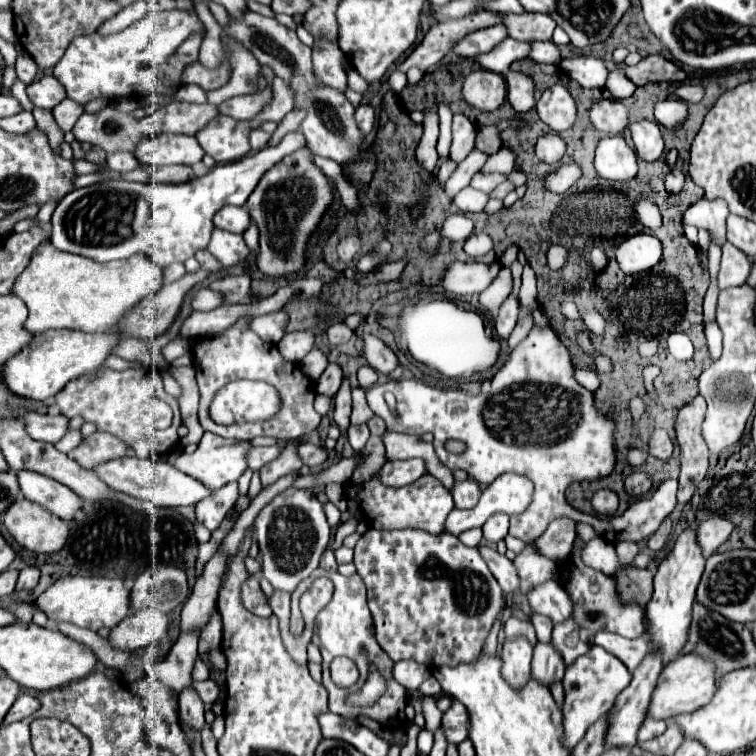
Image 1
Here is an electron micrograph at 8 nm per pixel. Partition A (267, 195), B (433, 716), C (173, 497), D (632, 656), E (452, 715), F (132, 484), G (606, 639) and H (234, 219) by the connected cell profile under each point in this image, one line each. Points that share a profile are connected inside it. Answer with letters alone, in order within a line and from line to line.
A
B
C F
D G
E
H

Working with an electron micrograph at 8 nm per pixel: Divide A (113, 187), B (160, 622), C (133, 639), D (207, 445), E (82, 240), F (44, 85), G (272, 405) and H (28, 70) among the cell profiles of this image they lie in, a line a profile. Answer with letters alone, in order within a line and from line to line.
A E
B C
D
F
G
H

